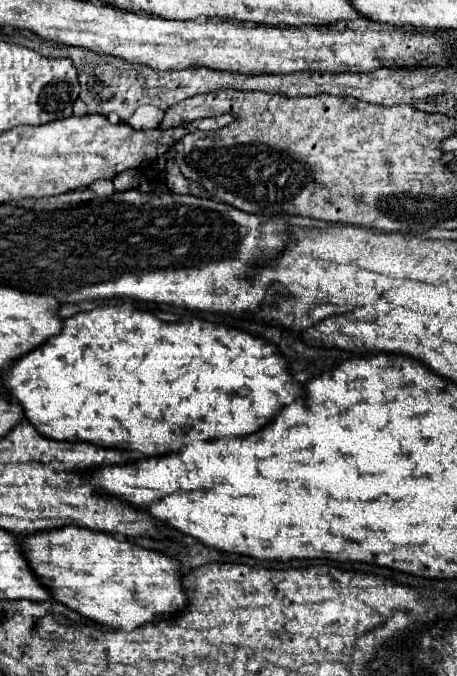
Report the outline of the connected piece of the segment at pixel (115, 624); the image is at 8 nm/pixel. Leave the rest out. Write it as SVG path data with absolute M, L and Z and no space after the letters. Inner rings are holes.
M66 526L60 530L50 530L48 534L32 534L22 538L22 548L32 566L38 580L52 592L52 598L70 610L100 622L104 626L112 626L114 630L134 630L148 622L160 622L162 616L170 616L176 610L188 606L188 594L182 586L182 570L180 562L164 552L148 550L136 546L128 540L118 540L106 532L92 532L78 526Z

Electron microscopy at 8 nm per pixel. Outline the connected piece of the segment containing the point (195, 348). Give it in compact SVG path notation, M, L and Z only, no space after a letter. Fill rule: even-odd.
M124 302L120 306L96 306L90 312L78 312L64 320L64 328L60 334L50 336L44 344L30 350L28 354L14 360L8 368L2 372L2 382L12 394L12 398L22 406L26 420L46 438L54 440L68 440L68 442L92 442L100 444L104 448L118 448L118 450L134 450L142 452L144 456L160 456L168 452L176 452L188 444L206 442L210 438L226 438L226 436L246 436L256 430L260 430L266 422L270 422L278 410L292 402L302 398L302 384L294 384L286 362L278 356L278 350L274 344L264 342L260 338L254 338L246 332L240 332L236 328L220 326L202 318L186 318L178 322L164 322L154 312L136 306L134 302Z

